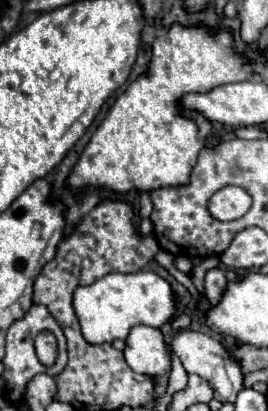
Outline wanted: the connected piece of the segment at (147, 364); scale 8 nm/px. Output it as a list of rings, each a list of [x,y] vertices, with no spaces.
[[[134,327],[126,339],[124,357],[130,369],[142,375],[160,377],[172,369],[170,351],[164,343],[162,331],[154,327]]]

